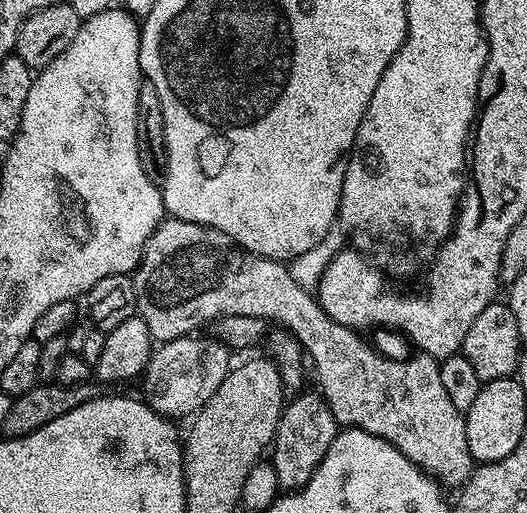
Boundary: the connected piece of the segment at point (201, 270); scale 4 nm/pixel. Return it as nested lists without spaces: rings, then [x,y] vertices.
[[[165,219],[153,231],[153,235],[149,235],[149,239],[143,248],[143,254],[139,260],[139,265],[135,268],[133,280],[135,283],[135,294],[137,295],[137,303],[135,308],[137,316],[145,319],[145,327],[149,327],[149,335],[152,342],[162,343],[164,341],[172,341],[178,337],[186,337],[194,334],[195,329],[199,329],[202,325],[210,326],[212,323],[219,320],[221,317],[232,317],[233,315],[249,315],[250,317],[260,317],[268,323],[280,321],[282,328],[290,333],[292,337],[299,340],[299,344],[303,347],[304,354],[309,355],[309,361],[315,364],[315,377],[319,380],[317,386],[318,392],[326,401],[329,411],[333,411],[335,422],[340,427],[348,429],[364,429],[369,431],[369,435],[377,435],[381,439],[385,439],[389,443],[393,443],[393,447],[397,447],[397,451],[401,451],[401,455],[405,455],[405,459],[409,459],[419,469],[426,471],[430,477],[435,478],[440,486],[448,487],[447,485],[455,485],[454,487],[462,486],[463,482],[470,479],[473,472],[473,462],[471,460],[471,452],[469,451],[469,439],[465,435],[465,427],[467,419],[464,414],[457,411],[457,407],[453,407],[453,403],[449,399],[449,394],[445,392],[445,386],[441,384],[441,371],[439,370],[439,361],[436,358],[426,355],[414,355],[415,357],[407,357],[404,361],[394,361],[391,357],[382,357],[379,353],[374,353],[365,342],[362,341],[360,334],[354,329],[345,327],[327,317],[327,312],[319,306],[318,300],[303,286],[298,285],[291,278],[290,268],[282,261],[274,261],[268,257],[257,257],[254,255],[240,255],[241,250],[235,244],[233,239],[229,239],[229,235],[225,235],[216,229],[210,229],[204,225],[197,223],[189,223],[188,221],[177,221],[174,219]]]

